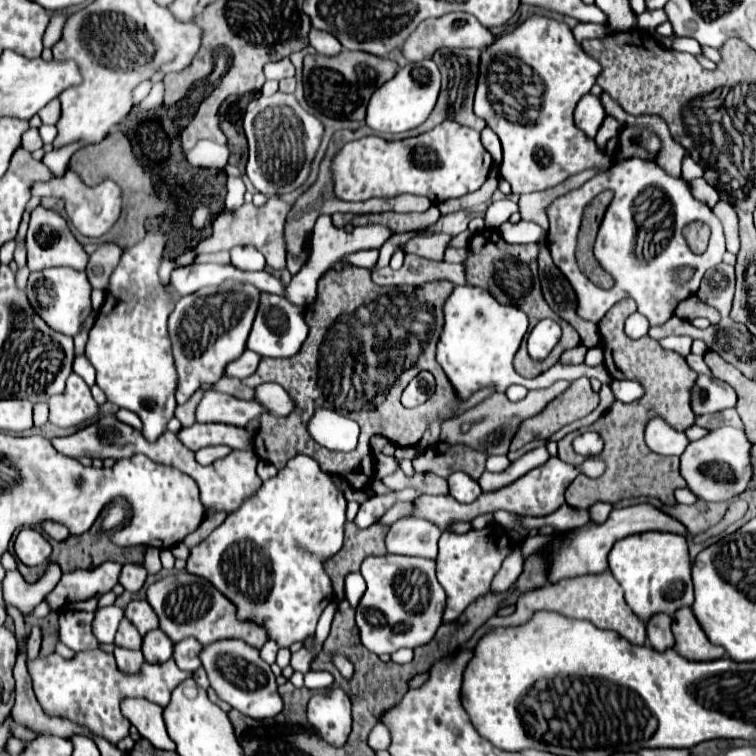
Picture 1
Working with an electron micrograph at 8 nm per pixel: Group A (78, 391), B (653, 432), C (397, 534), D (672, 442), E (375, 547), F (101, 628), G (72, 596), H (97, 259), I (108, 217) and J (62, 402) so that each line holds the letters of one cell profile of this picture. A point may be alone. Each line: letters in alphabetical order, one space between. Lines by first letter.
A J
B D
C
E
F
G
H
I

